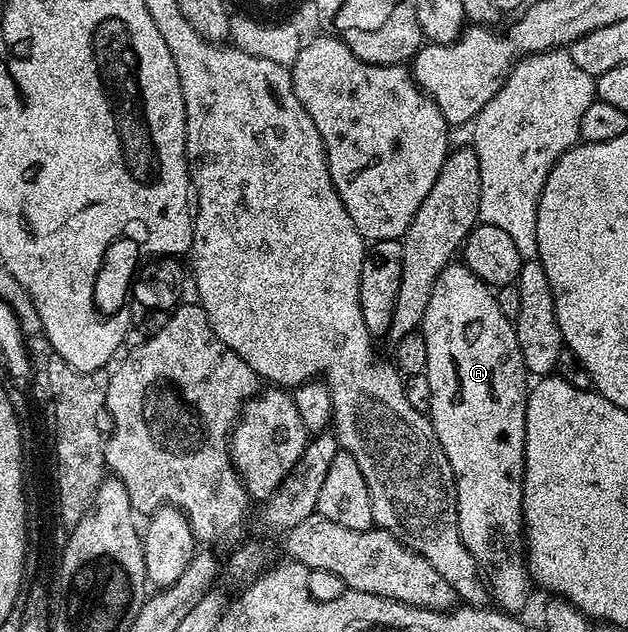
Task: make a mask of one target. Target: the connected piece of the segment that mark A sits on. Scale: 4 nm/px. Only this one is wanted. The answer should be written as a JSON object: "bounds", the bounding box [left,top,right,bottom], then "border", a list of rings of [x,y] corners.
{"bounds":[422,264,530,612],"border":[[[449,264],[430,292],[422,333],[426,340],[426,373],[432,393],[430,417],[453,468],[458,532],[461,533],[462,544],[472,553],[482,571],[491,597],[494,602],[496,600],[495,605],[505,612],[520,612],[516,610],[527,604],[530,587],[524,555],[524,445],[530,375],[524,367],[513,319],[502,316],[493,287],[474,276],[468,266]]]}

